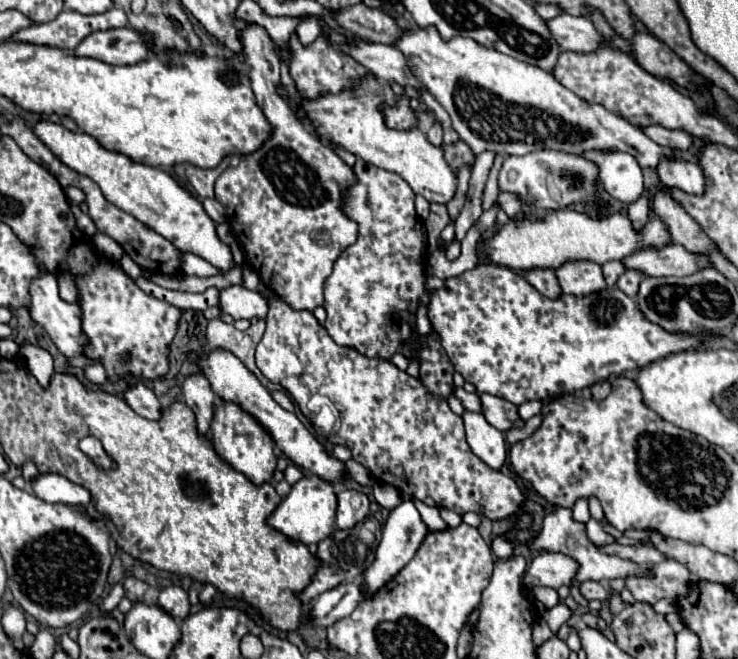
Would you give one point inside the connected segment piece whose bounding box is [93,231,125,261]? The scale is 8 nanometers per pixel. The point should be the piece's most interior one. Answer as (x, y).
(105, 244)

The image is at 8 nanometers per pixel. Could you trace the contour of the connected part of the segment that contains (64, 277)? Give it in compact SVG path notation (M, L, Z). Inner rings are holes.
M59 273L59 297L63 301L69 301L69 303L75 303L79 299L77 295L77 289L75 289L75 279L69 275L69 273Z

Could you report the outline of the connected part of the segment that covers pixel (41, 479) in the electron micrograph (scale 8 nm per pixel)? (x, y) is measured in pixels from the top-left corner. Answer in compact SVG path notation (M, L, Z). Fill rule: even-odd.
M39 475L33 483L33 491L37 497L41 497L47 503L63 503L73 507L87 507L91 501L91 495L85 487L79 487L71 483L69 479L61 475Z

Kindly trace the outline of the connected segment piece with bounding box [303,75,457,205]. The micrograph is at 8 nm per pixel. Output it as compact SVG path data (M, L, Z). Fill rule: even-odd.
M369 75L357 89L353 91L341 91L339 95L327 95L327 97L319 97L315 101L303 101L303 109L307 111L307 117L313 121L313 129L321 139L329 139L335 145L347 149L349 153L361 157L363 161L387 169L391 173L401 175L415 193L423 195L429 203L441 203L447 205L455 193L457 193L457 173L449 167L449 163L443 157L443 151L439 147L433 147L427 137L421 133L421 129L411 129L411 131L395 131L395 129L387 129L383 115L379 111L381 103L395 103L395 93L391 91L391 87L387 83L379 83L373 75Z

